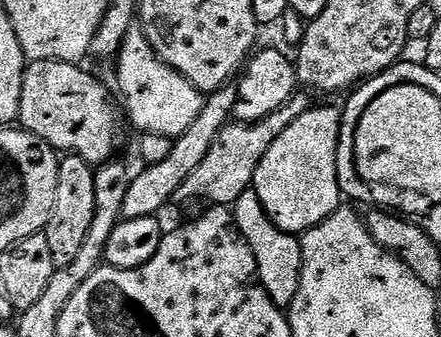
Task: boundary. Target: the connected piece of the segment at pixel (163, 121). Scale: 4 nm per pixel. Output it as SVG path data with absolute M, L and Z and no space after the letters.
M132 27L121 43L115 73L119 76L119 89L127 100L126 112L129 123L139 129L140 134L165 135L172 139L185 135L193 127L193 119L201 115L205 95L173 67L169 67L153 51L142 28Z

